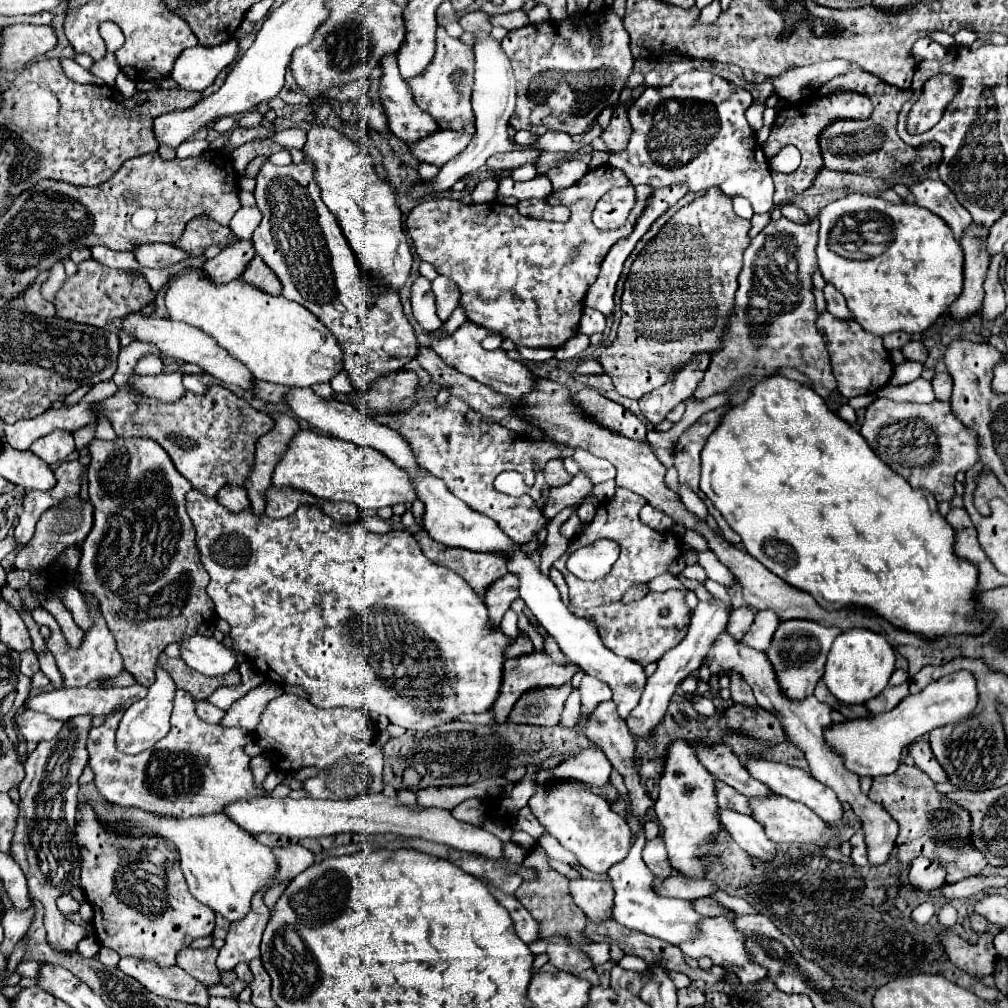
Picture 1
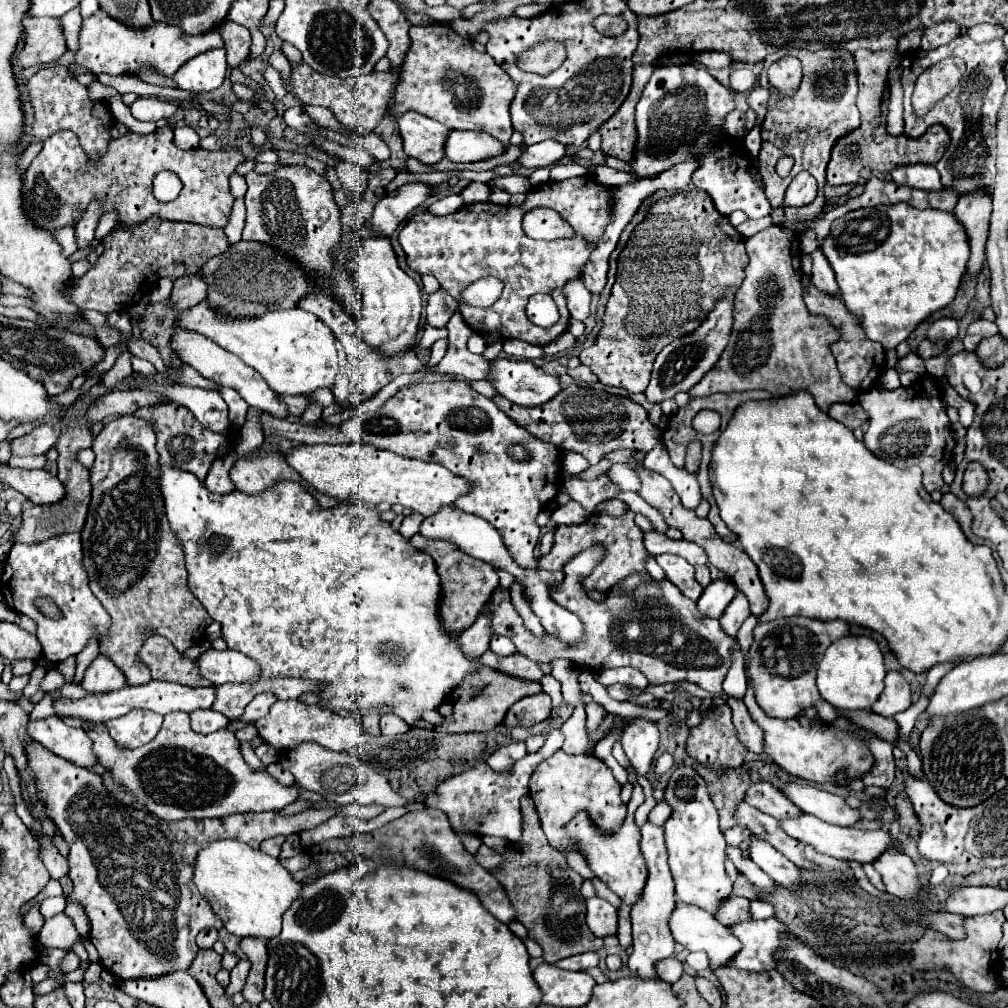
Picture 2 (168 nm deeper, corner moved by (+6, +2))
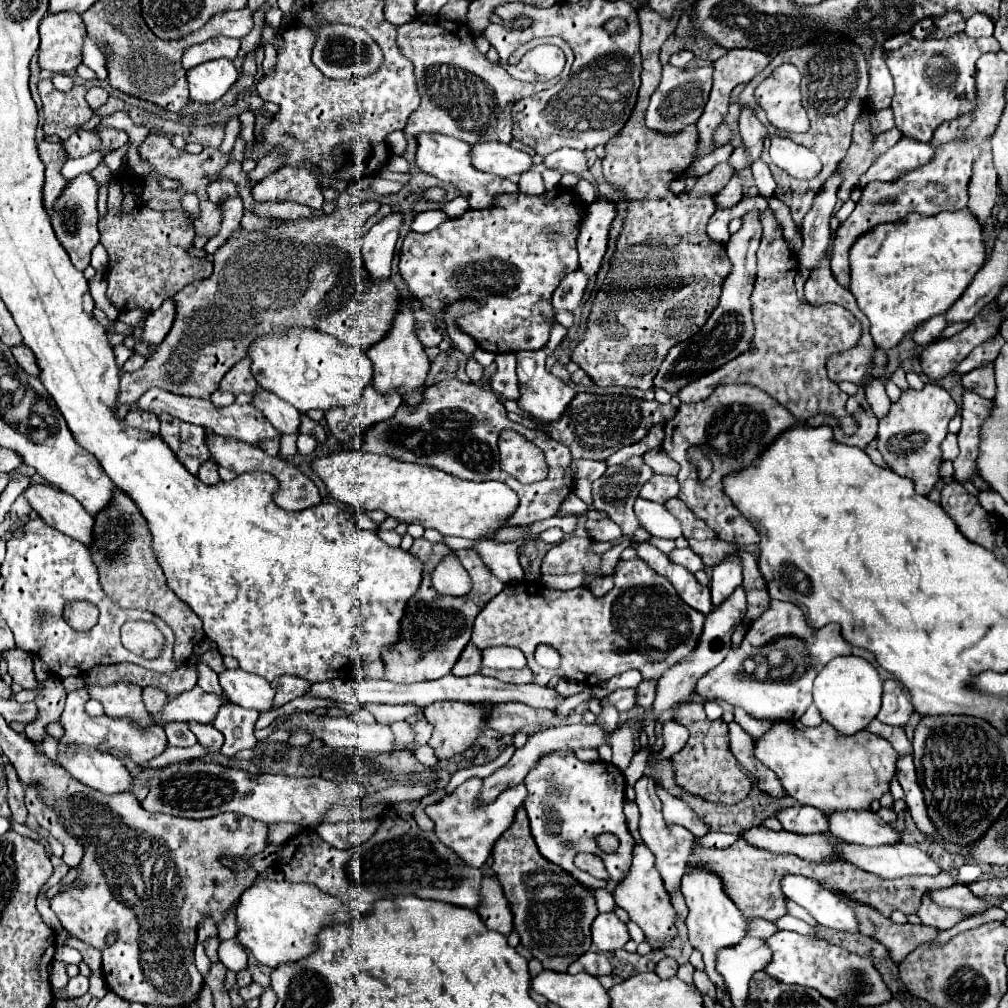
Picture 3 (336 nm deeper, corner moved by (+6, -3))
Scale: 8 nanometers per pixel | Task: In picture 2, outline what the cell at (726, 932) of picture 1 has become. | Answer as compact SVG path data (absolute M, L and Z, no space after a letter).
M777 919L765 921L739 921L739 925L729 925L731 933L739 937L743 949L735 959L727 963L727 967L737 967L741 971L765 971L775 967L773 951L779 947L779 933L787 931L783 923Z

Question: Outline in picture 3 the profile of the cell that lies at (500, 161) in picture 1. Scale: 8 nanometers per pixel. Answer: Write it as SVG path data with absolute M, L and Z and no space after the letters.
M559 148L553 154L549 154L545 158L545 166L553 168L553 170L559 170L561 174L569 172L569 174L575 174L575 176L581 176L583 172L589 170L585 152L571 150L571 148Z

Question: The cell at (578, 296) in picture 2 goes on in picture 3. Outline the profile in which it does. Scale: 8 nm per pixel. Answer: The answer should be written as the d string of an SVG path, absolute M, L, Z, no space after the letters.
M575 270L563 278L563 282L557 286L553 294L553 308L563 308L563 310L575 310L583 298L587 286L587 276L583 270Z

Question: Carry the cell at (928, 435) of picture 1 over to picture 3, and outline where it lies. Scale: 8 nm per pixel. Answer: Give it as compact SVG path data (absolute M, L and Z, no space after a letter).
M925 384L923 390L907 390L897 404L891 406L891 412L879 420L877 450L883 454L885 462L899 476L913 480L915 490L927 496L935 482L939 480L941 450L939 444L947 436L947 424L957 414L957 404L953 398L937 384Z

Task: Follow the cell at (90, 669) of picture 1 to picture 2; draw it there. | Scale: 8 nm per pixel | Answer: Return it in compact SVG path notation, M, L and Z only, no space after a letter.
M97 655L95 661L89 665L83 677L85 691L89 693L105 693L113 689L121 689L127 685L125 675L115 667L115 663L109 657Z

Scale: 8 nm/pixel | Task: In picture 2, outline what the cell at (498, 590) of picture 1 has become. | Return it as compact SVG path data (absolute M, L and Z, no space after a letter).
M483 609L483 613L475 619L475 623L461 633L459 645L467 657L471 657L471 659L481 657L489 649L491 635L493 635L491 633L491 619L489 619L487 609Z

